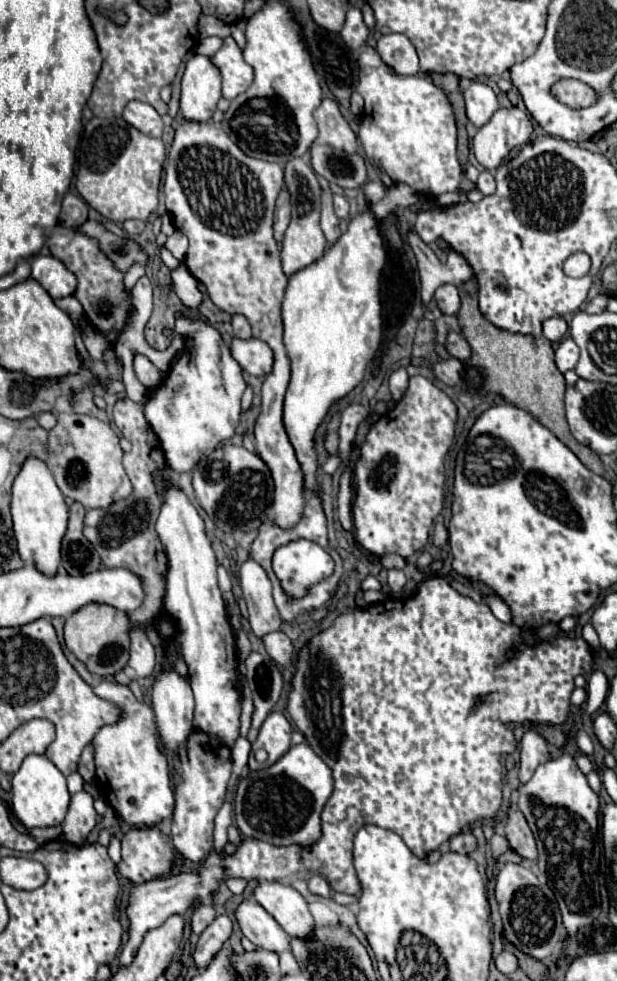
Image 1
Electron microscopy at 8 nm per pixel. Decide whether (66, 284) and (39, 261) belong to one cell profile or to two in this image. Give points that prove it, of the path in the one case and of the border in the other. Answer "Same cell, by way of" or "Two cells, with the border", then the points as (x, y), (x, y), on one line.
Same cell, by way of (60, 274)

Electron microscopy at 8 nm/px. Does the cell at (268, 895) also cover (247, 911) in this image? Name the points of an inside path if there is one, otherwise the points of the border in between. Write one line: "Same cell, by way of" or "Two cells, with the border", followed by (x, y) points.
Two cells, with the border (254, 899), (268, 914), (271, 914), (276, 919), (276, 922), (282, 926), (285, 933), (289, 934), (291, 938)

